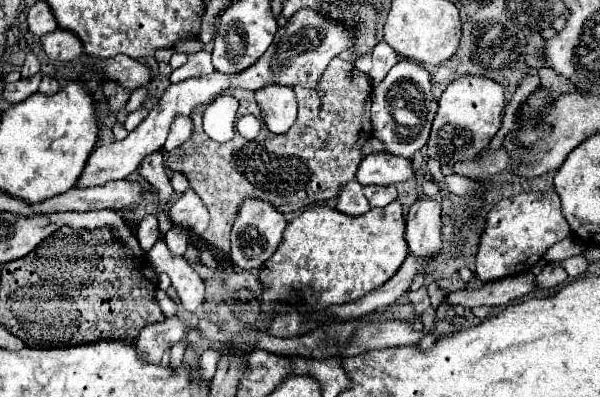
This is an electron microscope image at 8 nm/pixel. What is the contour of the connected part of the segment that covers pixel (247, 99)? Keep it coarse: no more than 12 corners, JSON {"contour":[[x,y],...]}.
{"contour":[[240,88],[224,90],[240,102],[236,118],[254,114],[260,118],[254,92]]}

